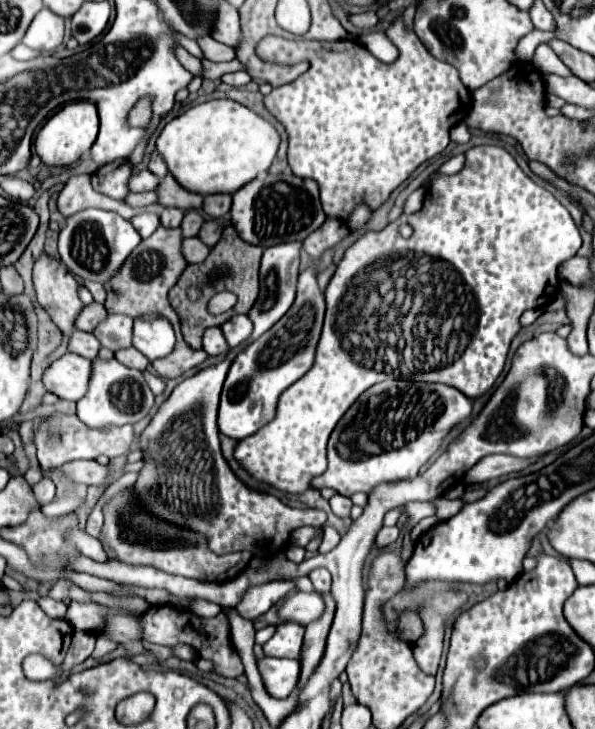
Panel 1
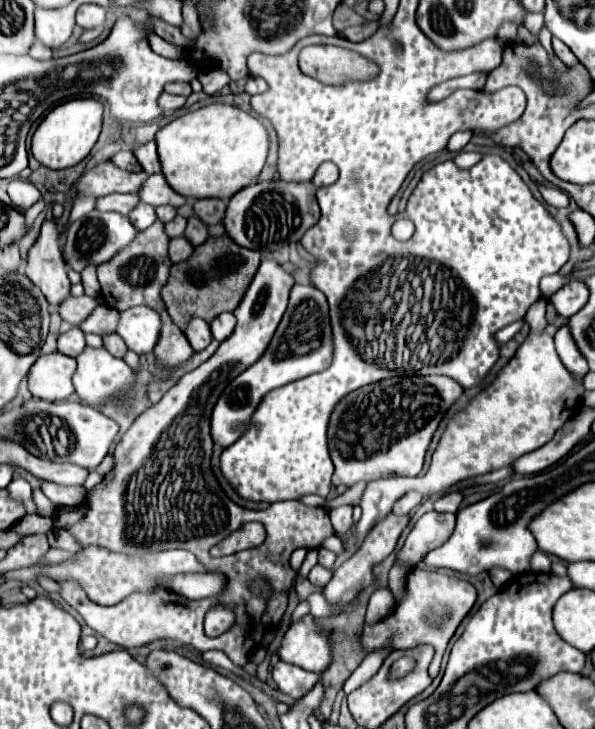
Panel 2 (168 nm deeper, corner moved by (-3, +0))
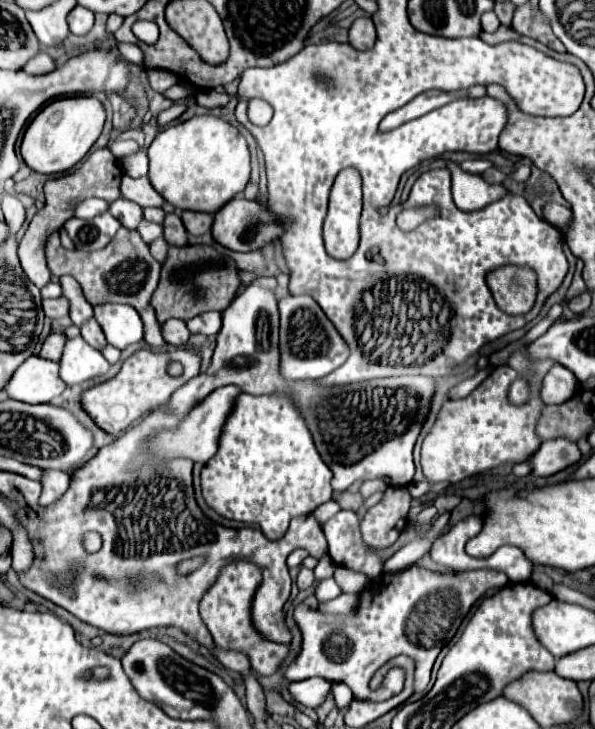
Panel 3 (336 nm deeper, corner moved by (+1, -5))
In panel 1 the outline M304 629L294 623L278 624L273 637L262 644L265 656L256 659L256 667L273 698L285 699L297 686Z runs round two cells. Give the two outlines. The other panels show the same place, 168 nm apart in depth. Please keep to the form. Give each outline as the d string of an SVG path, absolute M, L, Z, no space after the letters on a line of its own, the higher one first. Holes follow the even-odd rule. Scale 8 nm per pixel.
M294 623L276 625L275 634L262 644L265 656L300 659L304 627Z
M263 656L256 659L256 667L273 698L285 699L294 692L300 675L300 659Z

